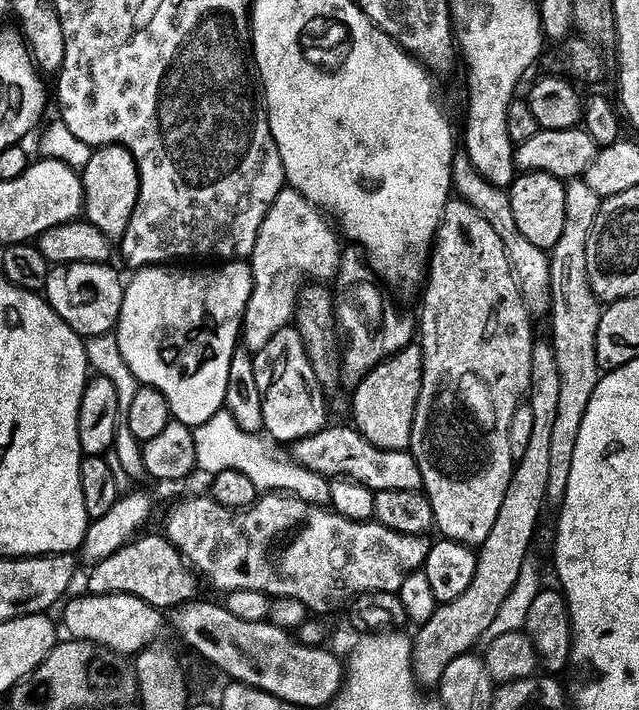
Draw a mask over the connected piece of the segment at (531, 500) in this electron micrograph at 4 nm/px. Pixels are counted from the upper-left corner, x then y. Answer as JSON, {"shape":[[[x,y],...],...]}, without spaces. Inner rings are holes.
{"shape":[[[540,342],[532,345],[532,386],[530,389],[530,405],[534,414],[534,430],[531,431],[530,443],[526,447],[526,454],[515,461],[510,478],[510,488],[506,490],[506,498],[502,501],[502,510],[498,510],[498,518],[494,522],[494,530],[490,530],[490,538],[479,545],[476,558],[476,573],[474,582],[462,594],[462,598],[454,598],[454,602],[441,604],[437,607],[433,617],[425,624],[419,625],[417,636],[412,645],[412,668],[416,671],[416,679],[425,689],[435,689],[442,682],[442,674],[446,674],[446,666],[454,662],[454,658],[467,656],[480,639],[487,637],[494,626],[494,618],[502,610],[506,598],[514,590],[514,586],[521,572],[526,566],[524,558],[530,548],[532,538],[536,532],[536,523],[540,520],[544,508],[548,504],[548,487],[550,486],[550,449],[554,422],[558,415],[558,401],[560,383],[558,379],[558,362],[551,343]]]}

